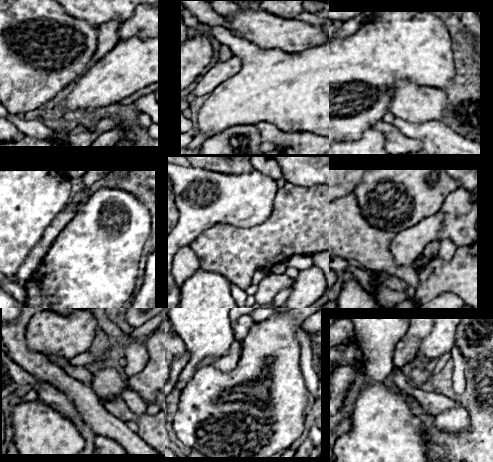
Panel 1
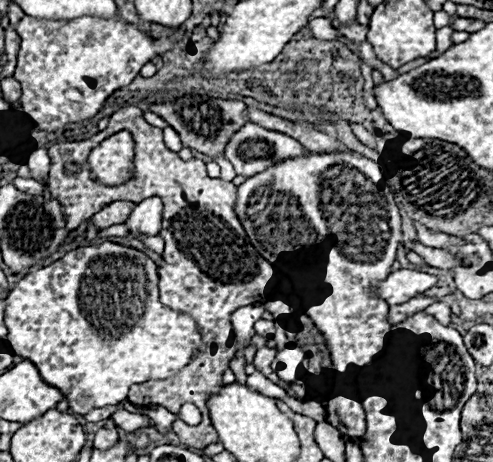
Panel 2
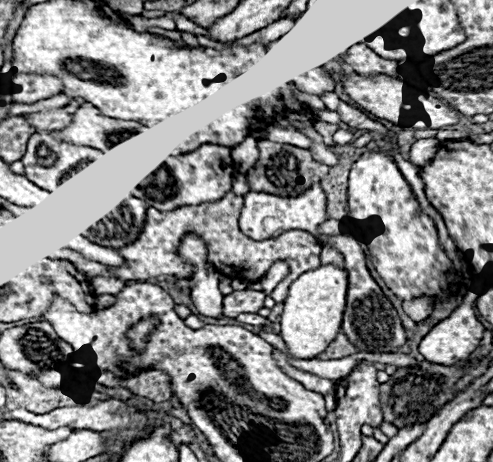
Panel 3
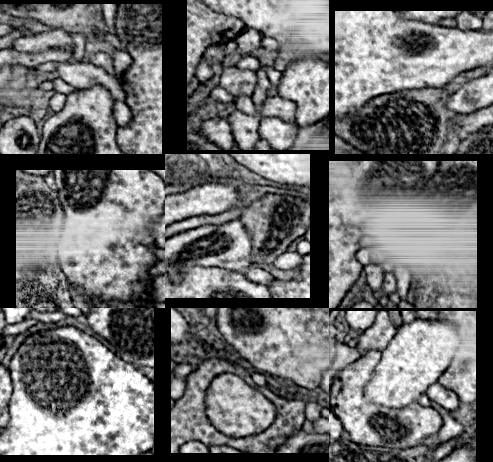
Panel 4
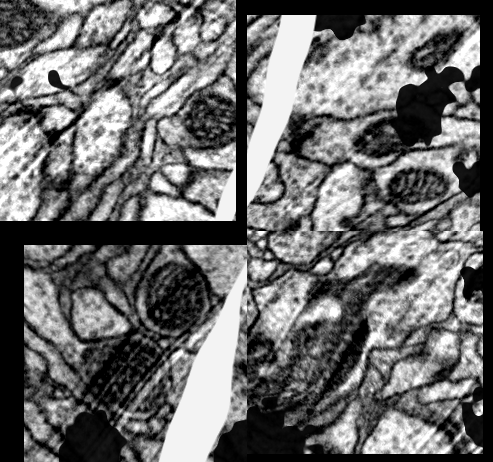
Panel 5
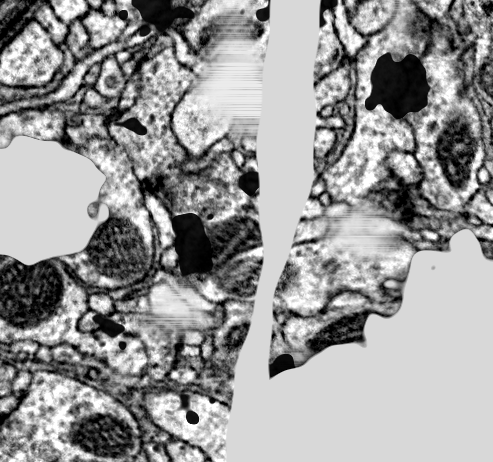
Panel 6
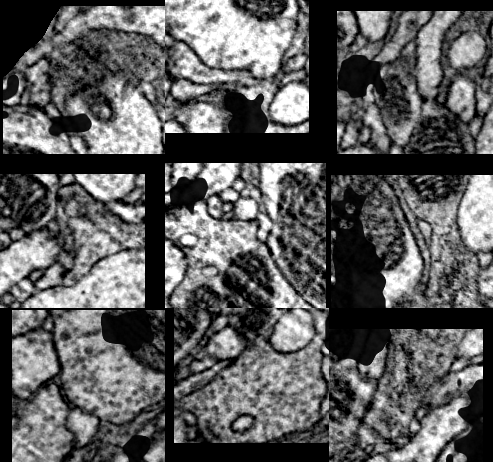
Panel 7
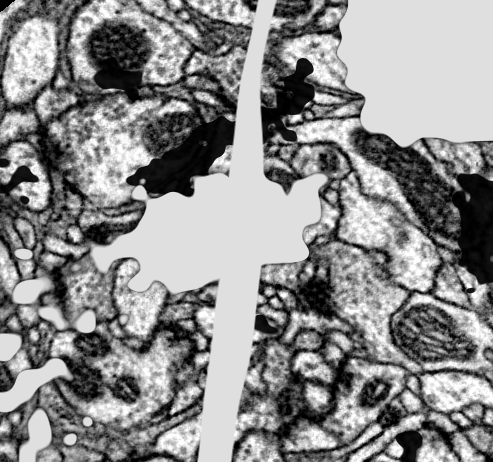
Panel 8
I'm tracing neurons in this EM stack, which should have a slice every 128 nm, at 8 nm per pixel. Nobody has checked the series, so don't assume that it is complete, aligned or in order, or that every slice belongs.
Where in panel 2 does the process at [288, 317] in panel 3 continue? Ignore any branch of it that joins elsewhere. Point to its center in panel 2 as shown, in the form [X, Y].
[256, 433]

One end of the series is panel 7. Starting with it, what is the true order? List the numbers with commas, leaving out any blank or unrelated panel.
7, 2, 4, 6, 8, 1, 3, 5

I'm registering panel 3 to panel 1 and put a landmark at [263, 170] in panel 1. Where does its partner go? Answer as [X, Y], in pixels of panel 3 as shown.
[251, 184]

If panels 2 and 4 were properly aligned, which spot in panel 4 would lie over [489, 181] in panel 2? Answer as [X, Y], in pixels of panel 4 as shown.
[354, 137]

